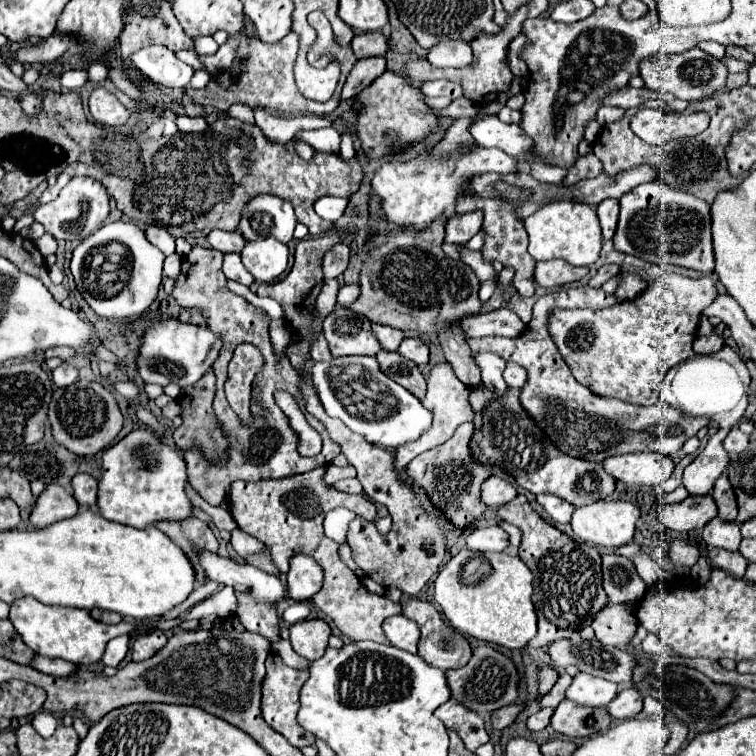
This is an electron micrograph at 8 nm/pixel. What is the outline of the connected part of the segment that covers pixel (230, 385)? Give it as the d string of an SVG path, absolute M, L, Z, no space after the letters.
M239 345L229 367L229 379L227 379L227 399L235 407L235 413L239 413L241 419L249 421L251 411L251 381L261 370L263 357L253 345Z

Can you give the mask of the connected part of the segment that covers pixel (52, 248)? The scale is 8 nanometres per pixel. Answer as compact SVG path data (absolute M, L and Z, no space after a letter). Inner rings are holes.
M48 233L35 240L34 243L44 257L55 254L58 247L57 240Z

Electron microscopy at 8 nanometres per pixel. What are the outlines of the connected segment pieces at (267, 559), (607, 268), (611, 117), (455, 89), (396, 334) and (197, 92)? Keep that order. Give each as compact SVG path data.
M265 551L263 555L257 555L257 557L251 557L247 563L251 563L251 565L255 565L255 567L259 567L259 569L265 569L267 573L275 573L275 575L279 575L279 569L273 565L273 561L271 561L271 555L269 555L269 551Z
M603 265L599 271L597 271L597 275L589 281L589 285L591 287L601 287L607 279L611 279L613 275L617 275L619 273L619 267L617 265Z
M603 106L597 111L596 121L601 125L618 121L623 117L625 110L613 106Z
M437 79L437 81L427 81L421 87L421 93L427 97L449 97L449 99L459 99L463 97L463 89L459 83L447 81L447 79Z
M373 323L373 333L379 339L381 347L387 349L387 351L397 351L397 347L401 345L401 341L405 339L403 331L387 327L387 325L379 325L379 323Z
M241 29L241 43L237 47L237 57L233 61L233 65L225 71L221 71L217 77L213 77L207 87L203 89L191 89L187 87L183 93L195 103L195 105L211 105L219 111L227 111L229 105L233 103L247 103L249 107L261 105L265 109L271 109L273 113L279 115L327 115L333 109L337 109L339 101L341 101L341 87L345 83L345 77L349 75L353 63L355 63L355 55L351 51L351 47L341 47L339 45L339 65L341 65L341 77L337 83L337 89L333 93L333 97L325 103L319 101L311 101L305 99L295 85L295 77L293 77L293 65L297 59L297 51L299 51L299 35L295 31L289 31L281 41L277 41L275 45L265 45L263 41L259 41L259 37L253 33L251 37L245 35L245 29Z

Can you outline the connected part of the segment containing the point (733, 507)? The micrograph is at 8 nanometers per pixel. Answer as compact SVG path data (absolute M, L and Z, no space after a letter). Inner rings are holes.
M721 475L713 489L711 489L711 495L719 507L719 517L725 519L725 521L735 521L737 519L737 501L735 501L735 495L733 495L733 489L727 481L725 475Z

